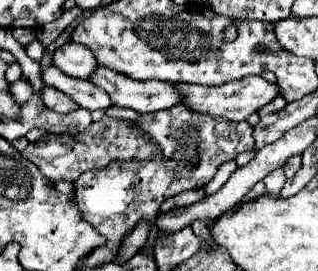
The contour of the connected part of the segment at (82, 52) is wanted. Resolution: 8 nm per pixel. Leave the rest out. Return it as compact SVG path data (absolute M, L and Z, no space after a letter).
M67 43L61 49L57 49L53 57L53 65L59 67L65 75L83 81L89 81L93 71L99 67L91 49L85 49L85 45L77 45L77 43Z

